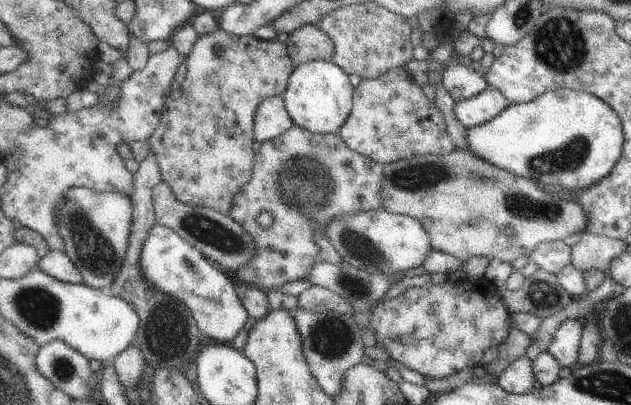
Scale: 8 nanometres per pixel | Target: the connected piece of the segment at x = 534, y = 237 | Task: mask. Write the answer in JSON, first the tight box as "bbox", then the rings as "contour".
{"bbox":[381,148,589,263],"contour":[[[461,148],[455,149],[447,155],[440,155],[439,157],[435,157],[434,155],[417,156],[385,165],[383,167],[381,197],[383,197],[381,209],[397,215],[418,219],[421,223],[424,223],[425,229],[429,233],[431,247],[435,250],[445,251],[445,253],[455,255],[461,262],[469,261],[471,257],[485,257],[489,260],[497,258],[501,259],[501,261],[513,263],[517,257],[530,256],[540,243],[563,240],[573,234],[585,235],[587,233],[587,223],[589,223],[589,219],[587,219],[587,215],[585,215],[585,211],[583,211],[583,207],[579,202],[560,199],[553,192],[543,191],[543,188],[537,182],[531,181],[531,179],[525,179],[524,177],[517,177],[517,175],[513,175],[509,171],[499,169],[499,167],[487,163],[485,159],[477,159],[475,155],[471,155],[471,153],[467,153],[467,151]]]}

